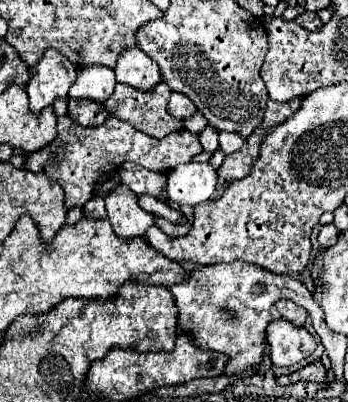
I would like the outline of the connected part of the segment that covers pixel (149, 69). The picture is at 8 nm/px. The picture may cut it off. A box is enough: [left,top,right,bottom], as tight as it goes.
[113,47,161,91]

